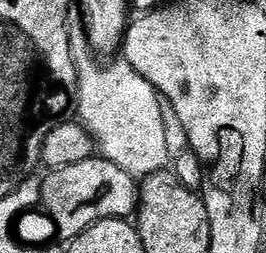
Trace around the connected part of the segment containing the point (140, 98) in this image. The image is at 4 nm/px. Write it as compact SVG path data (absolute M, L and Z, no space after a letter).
M73 36L69 39L71 56L77 69L75 114L85 131L93 137L96 153L137 180L144 180L150 174L166 169L171 162L169 134L165 131L166 111L157 89L143 80L143 76L139 76L129 62L118 60L110 66L96 62L101 60L78 38Z

